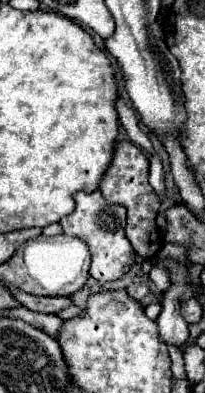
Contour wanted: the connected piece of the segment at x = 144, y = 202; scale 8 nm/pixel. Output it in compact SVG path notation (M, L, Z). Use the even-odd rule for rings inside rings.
M118 140L114 144L114 158L106 168L106 174L100 178L98 188L108 202L122 204L126 208L128 212L126 238L134 246L136 254L140 254L142 258L154 258L162 248L162 240L156 228L156 212L160 208L160 198L148 184L148 158L142 154L142 150L128 140L124 142Z

